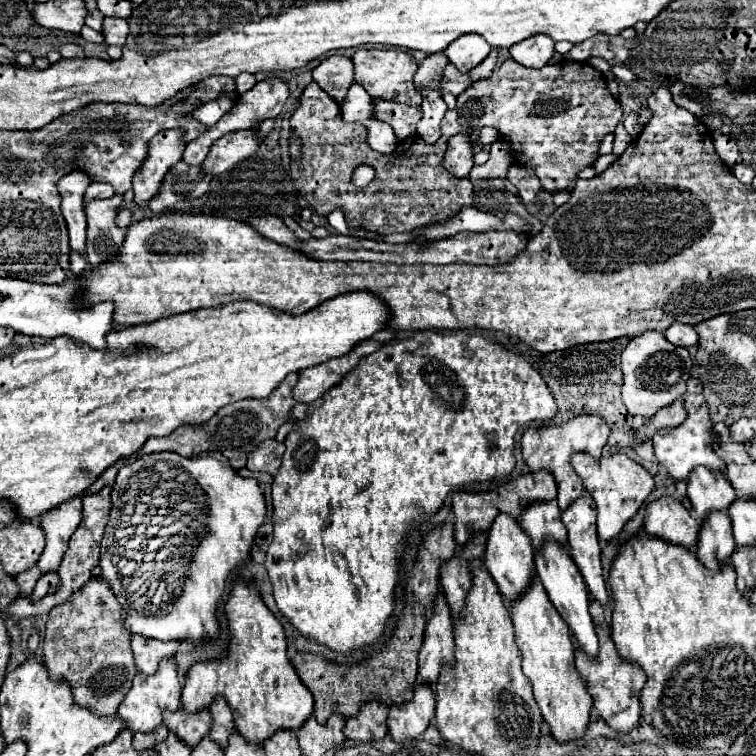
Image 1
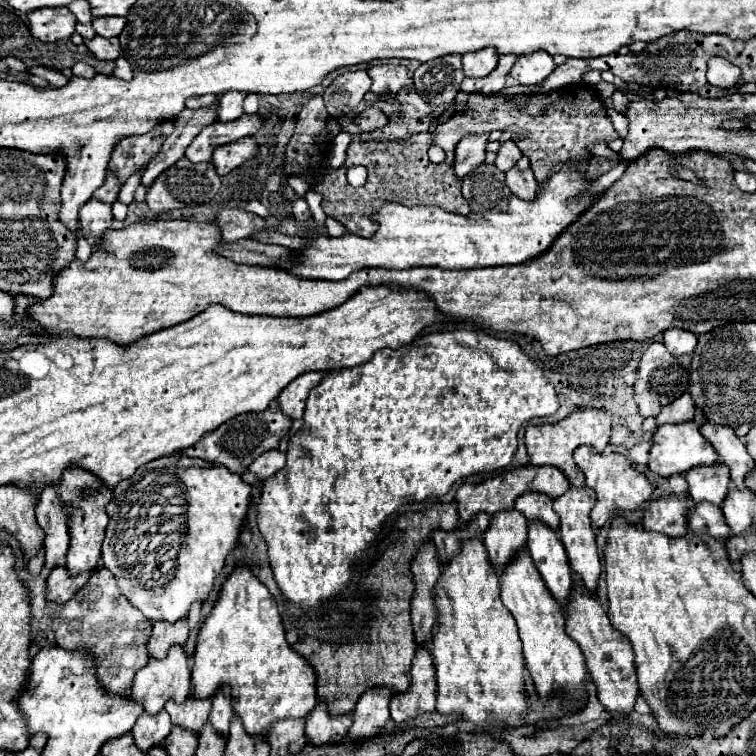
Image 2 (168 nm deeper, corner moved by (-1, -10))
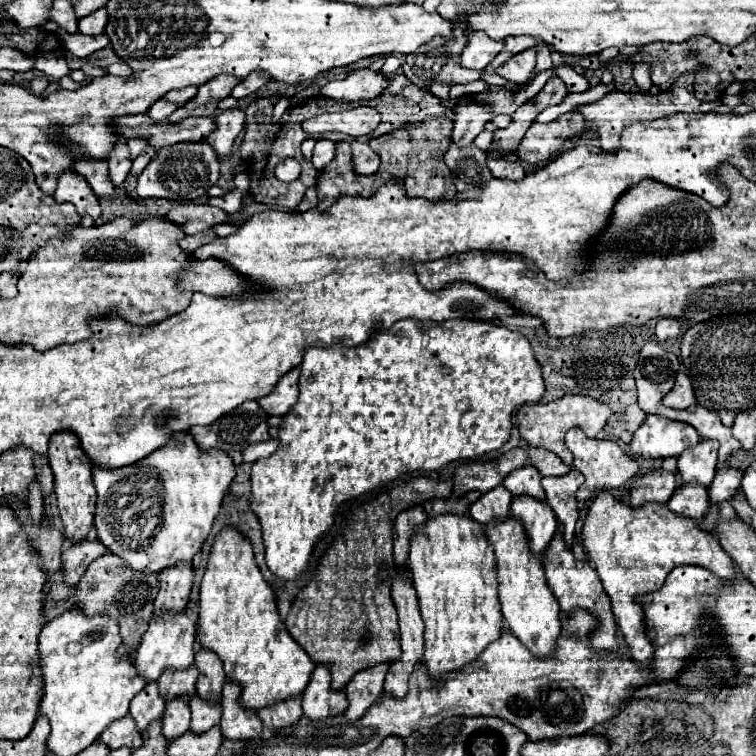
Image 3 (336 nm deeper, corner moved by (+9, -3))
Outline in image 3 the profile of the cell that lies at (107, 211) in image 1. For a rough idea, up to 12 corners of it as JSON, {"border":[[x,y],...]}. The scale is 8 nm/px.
{"border":[[76,171],[60,175],[54,199],[80,215],[102,213],[100,199]]}

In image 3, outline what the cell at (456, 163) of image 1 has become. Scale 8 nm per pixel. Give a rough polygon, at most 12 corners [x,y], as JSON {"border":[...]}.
{"border":[[478,103],[456,107],[452,143],[466,147],[494,115]]}

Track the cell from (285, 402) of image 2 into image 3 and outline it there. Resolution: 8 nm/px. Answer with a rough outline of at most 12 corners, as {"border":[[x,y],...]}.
{"border":[[298,367],[258,399],[268,415],[286,415],[298,399]]}

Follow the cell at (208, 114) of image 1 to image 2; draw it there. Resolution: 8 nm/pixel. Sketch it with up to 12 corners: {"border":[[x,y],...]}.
{"border":[[244,92],[222,94],[218,120],[236,120],[242,114]]}

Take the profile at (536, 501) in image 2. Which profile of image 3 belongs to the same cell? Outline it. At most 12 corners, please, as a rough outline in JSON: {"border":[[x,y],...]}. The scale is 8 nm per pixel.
{"border":[[534,467],[512,471],[504,487],[514,495],[544,501],[540,473]]}

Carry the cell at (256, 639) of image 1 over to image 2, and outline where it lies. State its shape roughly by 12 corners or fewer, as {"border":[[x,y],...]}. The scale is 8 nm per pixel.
{"border":[[246,566],[200,628],[196,698],[230,684],[246,732],[318,704],[272,594]]}

